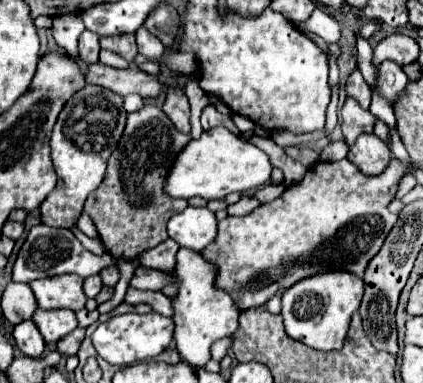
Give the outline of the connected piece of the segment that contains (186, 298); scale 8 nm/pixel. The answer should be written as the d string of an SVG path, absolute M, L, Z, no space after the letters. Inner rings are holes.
M179 248L177 264L173 272L161 272L139 266L135 276L131 278L133 288L141 290L163 290L169 284L177 286L177 296L173 298L173 322L175 322L175 344L179 356L191 366L205 366L211 358L211 344L219 338L231 336L239 326L239 310L233 306L233 298L225 294L225 290L217 290L213 286L213 278L217 276L217 266L213 266L207 258L201 258L201 252L193 252L189 248Z

